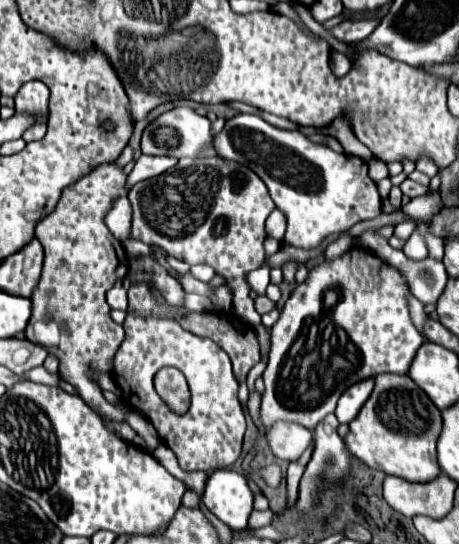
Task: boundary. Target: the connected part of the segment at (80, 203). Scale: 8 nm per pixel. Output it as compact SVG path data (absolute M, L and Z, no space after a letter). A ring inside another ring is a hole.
M105 163L93 169L91 175L69 185L63 191L55 211L39 221L35 237L43 245L45 263L41 279L31 295L31 319L25 327L25 337L35 343L37 339L31 337L33 323L51 319L59 325L61 339L57 343L57 351L49 347L49 353L59 359L59 375L77 389L79 397L93 411L113 423L125 423L129 407L109 405L95 381L95 373L111 373L113 357L125 337L123 327L115 325L109 315L111 307L105 301L105 293L115 285L117 279L126 276L129 259L121 243L103 223L113 199L127 195L125 181L127 175L121 167L115 163Z

